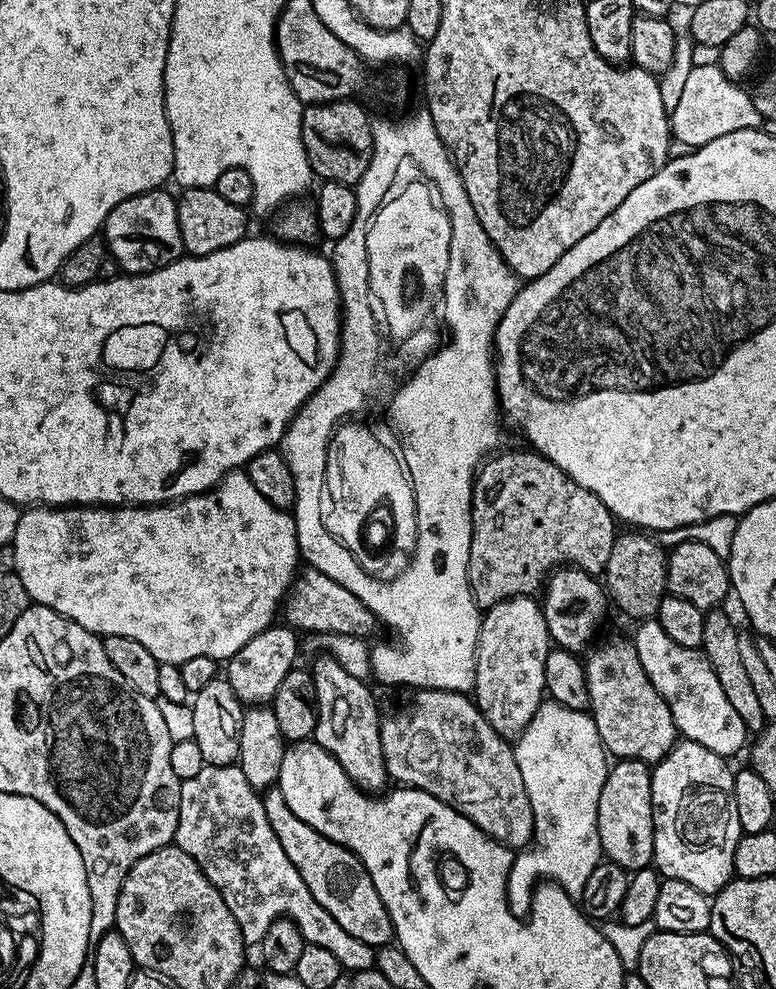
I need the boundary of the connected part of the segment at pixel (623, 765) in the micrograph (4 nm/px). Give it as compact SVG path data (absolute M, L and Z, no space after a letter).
M617 759L598 797L598 838L601 853L628 873L653 863L654 814L652 813L652 768L640 760Z

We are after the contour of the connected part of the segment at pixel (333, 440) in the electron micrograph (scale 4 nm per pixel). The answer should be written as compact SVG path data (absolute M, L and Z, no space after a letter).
M334 422L326 438L324 470L320 482L320 530L326 530L328 536L342 538L347 555L353 561L360 554L360 544L368 544L368 538L364 536L364 530L370 523L368 508L378 507L383 500L394 530L398 530L402 552L411 557L416 551L416 499L412 493L412 481L399 459L388 460L388 438L390 440L390 428L382 428L382 422Z

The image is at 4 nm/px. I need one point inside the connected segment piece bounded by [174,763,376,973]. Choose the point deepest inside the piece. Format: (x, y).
(222, 824)

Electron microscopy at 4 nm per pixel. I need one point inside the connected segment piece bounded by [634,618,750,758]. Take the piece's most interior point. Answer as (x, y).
(701, 712)

